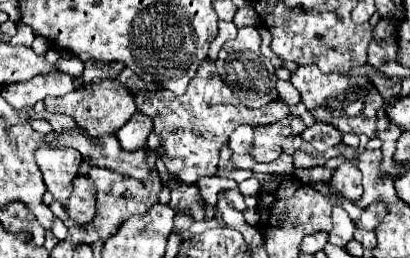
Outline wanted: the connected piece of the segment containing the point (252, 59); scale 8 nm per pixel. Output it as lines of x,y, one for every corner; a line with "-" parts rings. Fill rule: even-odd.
255,26
239,28
237,38
223,44
215,64
217,64
217,72
221,74
225,84
233,88
233,92
245,106
259,108
259,106
265,106
267,102
273,102
279,98
279,92
275,88
275,84
277,84
275,68
269,62
265,62
265,56
261,54
261,36

